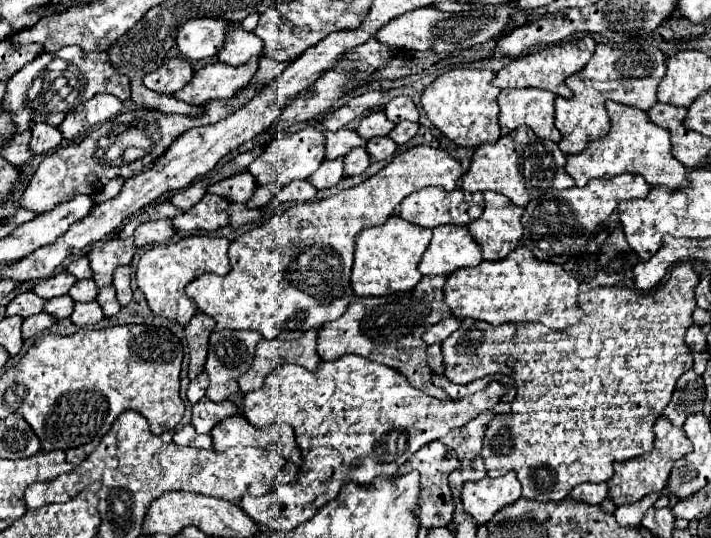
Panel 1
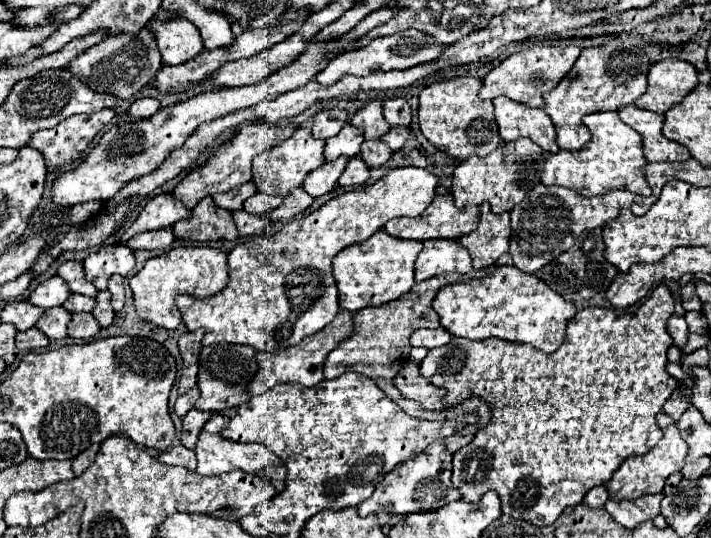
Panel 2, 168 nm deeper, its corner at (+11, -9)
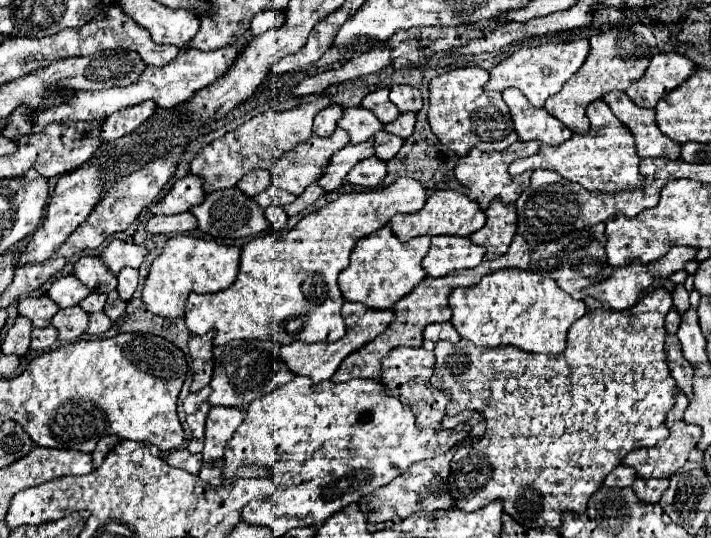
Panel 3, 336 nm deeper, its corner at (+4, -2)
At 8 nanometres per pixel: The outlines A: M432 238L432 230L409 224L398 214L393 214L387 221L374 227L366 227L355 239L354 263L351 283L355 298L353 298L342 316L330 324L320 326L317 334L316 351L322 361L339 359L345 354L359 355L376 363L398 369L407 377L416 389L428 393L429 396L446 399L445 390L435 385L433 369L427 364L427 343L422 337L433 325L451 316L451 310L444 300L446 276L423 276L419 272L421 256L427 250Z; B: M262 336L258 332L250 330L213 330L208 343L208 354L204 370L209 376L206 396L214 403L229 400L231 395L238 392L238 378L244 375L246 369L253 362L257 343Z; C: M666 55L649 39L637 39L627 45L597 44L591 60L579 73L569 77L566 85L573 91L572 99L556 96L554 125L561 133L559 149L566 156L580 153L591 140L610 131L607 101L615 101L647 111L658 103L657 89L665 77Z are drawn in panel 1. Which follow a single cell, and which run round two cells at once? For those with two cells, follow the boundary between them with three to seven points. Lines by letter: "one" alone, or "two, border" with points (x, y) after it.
A: two, border (424, 276), (412, 288), (407, 290), (398, 290), (381, 295), (356, 296)
B: one
C: one

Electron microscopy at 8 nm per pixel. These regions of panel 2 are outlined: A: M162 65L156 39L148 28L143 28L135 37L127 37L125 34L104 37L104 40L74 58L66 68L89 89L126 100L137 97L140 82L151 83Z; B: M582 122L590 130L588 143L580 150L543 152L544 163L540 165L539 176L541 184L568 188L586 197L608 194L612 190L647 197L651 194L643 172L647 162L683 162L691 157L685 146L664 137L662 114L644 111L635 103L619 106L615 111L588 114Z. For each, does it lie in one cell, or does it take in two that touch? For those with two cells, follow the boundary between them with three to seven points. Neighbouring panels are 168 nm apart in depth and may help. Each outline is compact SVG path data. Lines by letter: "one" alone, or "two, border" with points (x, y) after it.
A: one
B: two, border (615, 111), (616, 115), (639, 135), (642, 153), (647, 161)

